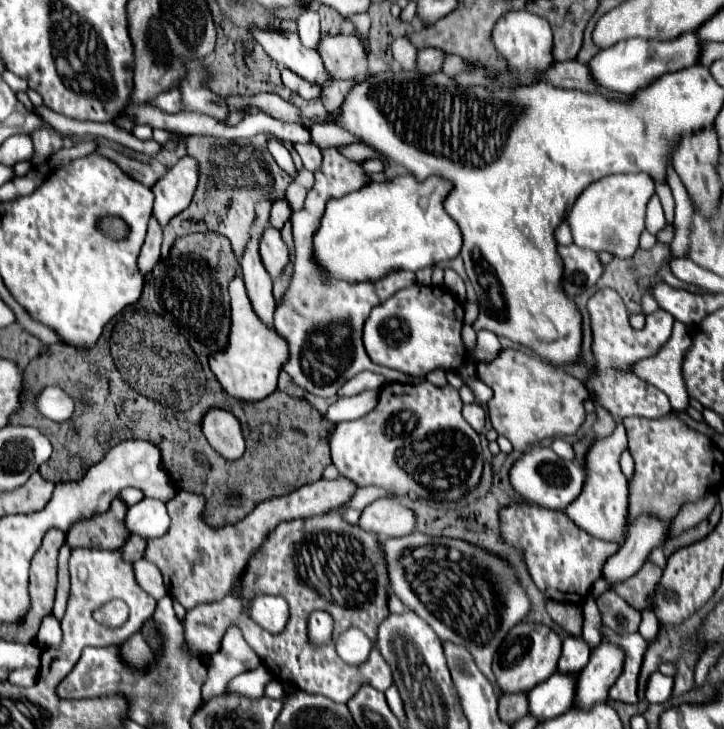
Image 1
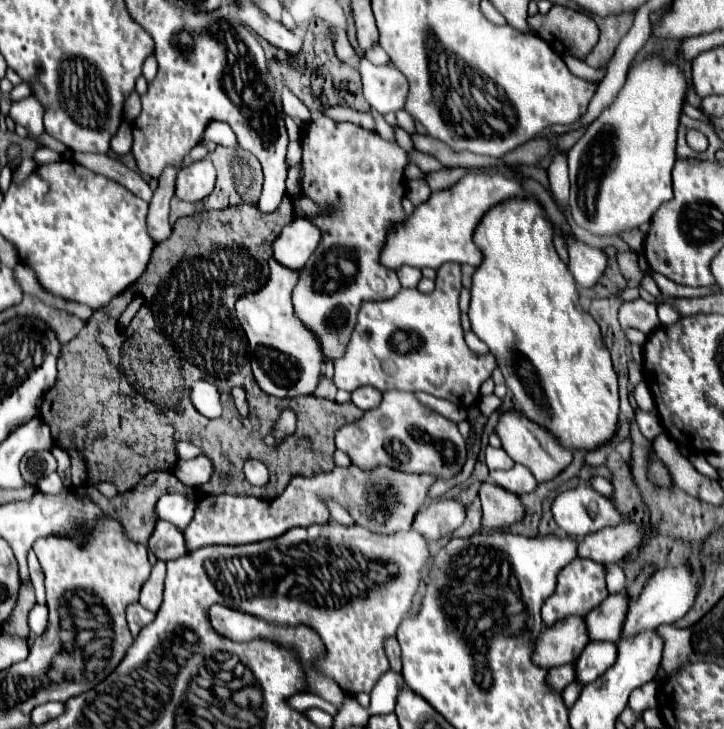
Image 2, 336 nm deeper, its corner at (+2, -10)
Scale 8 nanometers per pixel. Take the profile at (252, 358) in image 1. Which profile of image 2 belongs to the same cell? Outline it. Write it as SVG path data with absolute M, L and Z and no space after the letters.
M274 258L270 260L270 270L272 272L268 284L260 292L256 292L256 296L244 296L236 302L236 314L246 332L252 352L254 378L264 392L278 398L312 394L318 388L320 378L324 376L324 356L320 340L294 314L292 290L298 284L300 270L286 268Z

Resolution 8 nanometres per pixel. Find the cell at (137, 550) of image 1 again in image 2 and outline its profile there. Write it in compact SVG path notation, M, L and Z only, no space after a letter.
M158 520L154 534L148 540L148 548L160 560L176 560L188 552L184 544L184 532L166 520Z

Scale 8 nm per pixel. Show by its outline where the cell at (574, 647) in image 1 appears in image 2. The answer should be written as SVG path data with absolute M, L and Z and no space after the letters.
M622 590L618 594L610 594L598 608L594 608L586 616L590 640L618 642L628 614L628 606L630 606L628 592Z

